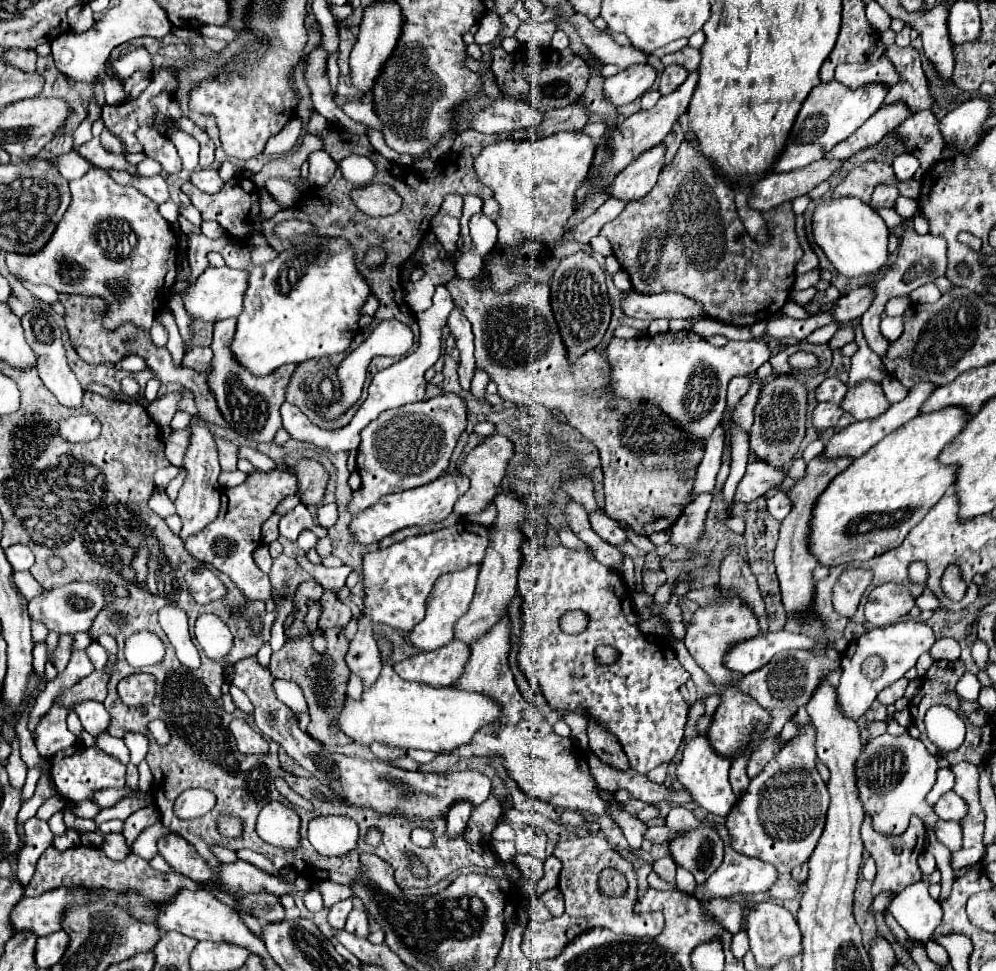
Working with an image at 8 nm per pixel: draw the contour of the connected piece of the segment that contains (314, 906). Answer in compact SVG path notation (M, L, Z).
M308 889L308 891L304 891L304 905L306 905L306 909L310 909L310 911L320 911L324 905L322 905L322 895L320 895L320 891L318 889Z

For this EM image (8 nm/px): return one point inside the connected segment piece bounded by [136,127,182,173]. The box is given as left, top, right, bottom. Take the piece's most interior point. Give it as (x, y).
(155, 146)

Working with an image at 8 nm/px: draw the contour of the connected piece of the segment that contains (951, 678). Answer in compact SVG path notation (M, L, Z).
M936 661L922 679L922 695L920 695L918 707L910 709L912 721L921 731L920 740L932 754L940 753L940 749L931 742L925 732L925 727L922 727L924 725L924 721L922 721L924 713L928 711L928 707L932 707L936 703L942 703L948 707L958 707L958 699L948 697L946 689L954 687L962 675L964 675L964 663L962 661Z

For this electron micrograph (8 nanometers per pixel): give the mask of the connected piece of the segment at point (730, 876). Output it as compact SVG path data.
M714 823L714 826L724 841L724 861L722 861L722 865L720 865L702 885L696 887L694 895L696 895L696 897L702 897L702 899L718 899L718 897L728 899L728 897L732 897L732 895L754 895L754 893L764 893L764 891L768 891L770 885L772 885L774 879L776 879L774 865L732 851L730 837L728 837L728 831L724 823Z

